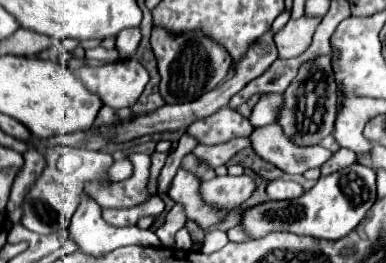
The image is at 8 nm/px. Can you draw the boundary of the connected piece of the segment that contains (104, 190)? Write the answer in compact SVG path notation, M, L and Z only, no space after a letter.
M130 153L126 157L134 165L134 173L130 179L120 183L88 183L86 191L96 199L102 209L108 207L134 207L148 201L146 185L150 175L150 155L146 153Z

